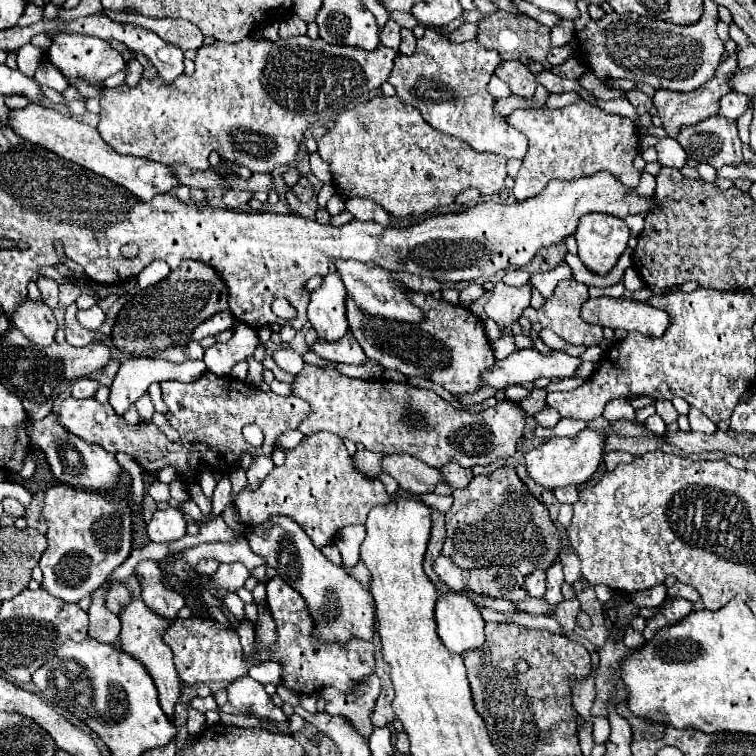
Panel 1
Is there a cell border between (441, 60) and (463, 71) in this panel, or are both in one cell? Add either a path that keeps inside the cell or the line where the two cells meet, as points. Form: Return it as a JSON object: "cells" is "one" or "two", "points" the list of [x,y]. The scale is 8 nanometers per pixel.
{"cells":"one","points":[[452,65]]}

